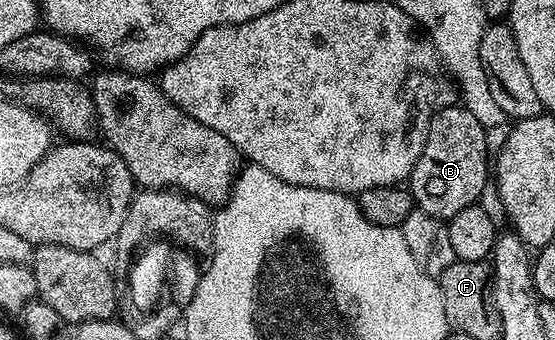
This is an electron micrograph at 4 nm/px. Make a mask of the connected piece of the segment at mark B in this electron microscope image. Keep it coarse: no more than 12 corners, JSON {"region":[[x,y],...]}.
{"region":[[441,107],[409,180],[446,221],[489,187],[488,132]]}

